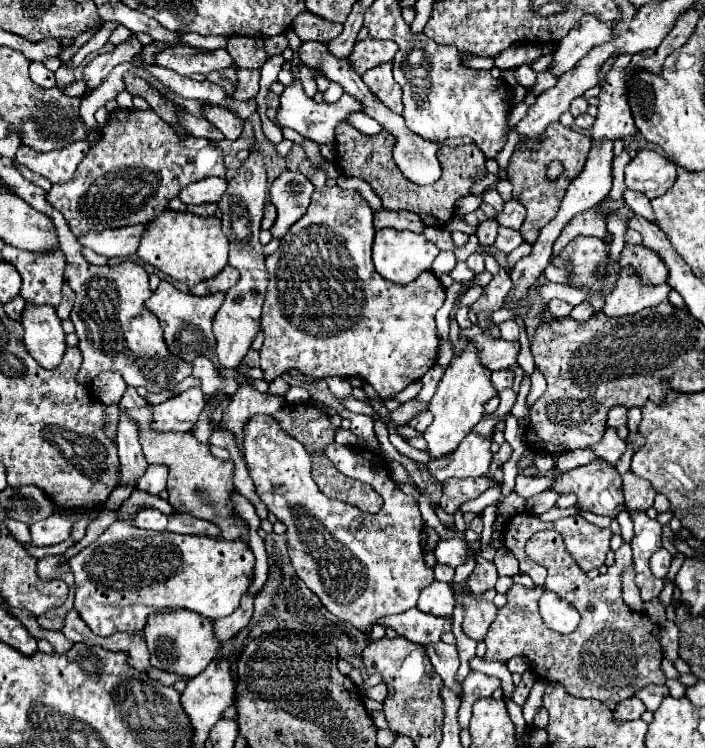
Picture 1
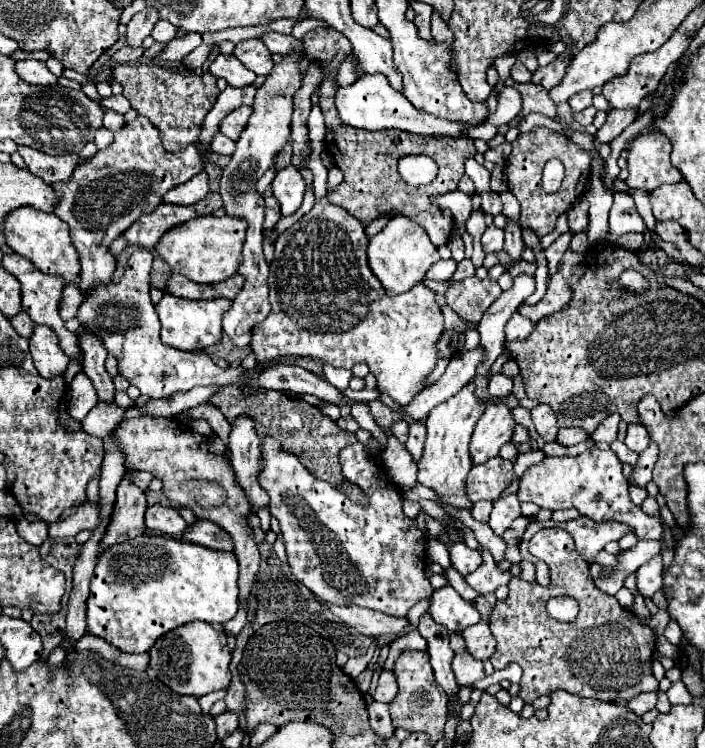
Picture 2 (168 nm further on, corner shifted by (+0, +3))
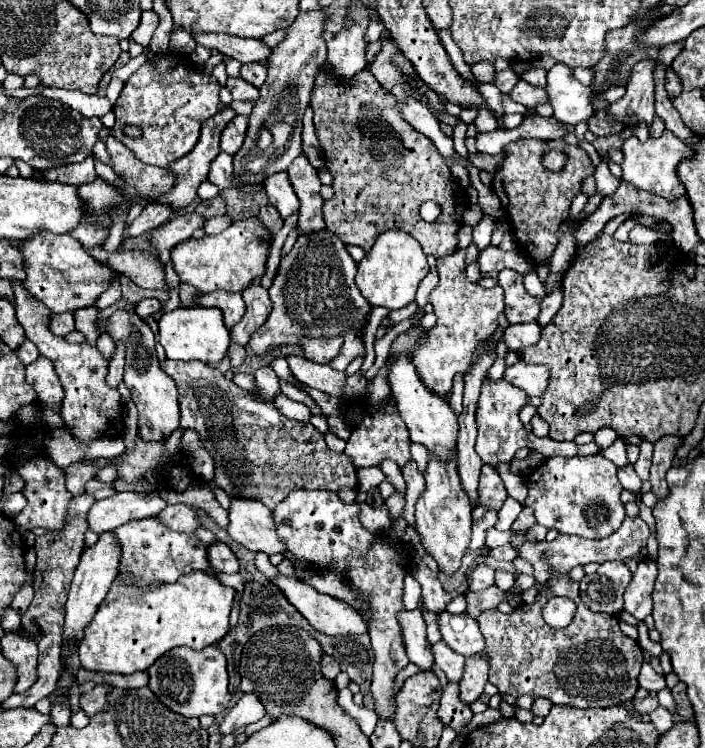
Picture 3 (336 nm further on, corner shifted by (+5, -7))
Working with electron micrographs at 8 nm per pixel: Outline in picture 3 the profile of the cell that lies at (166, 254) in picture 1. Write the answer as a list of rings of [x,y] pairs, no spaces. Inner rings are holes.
[[[253,216],[231,224],[221,234],[189,238],[177,244],[171,250],[171,262],[181,282],[193,286],[199,292],[213,292],[213,290],[241,292],[257,276],[263,276],[271,238],[273,236],[265,228],[261,228],[259,220]]]

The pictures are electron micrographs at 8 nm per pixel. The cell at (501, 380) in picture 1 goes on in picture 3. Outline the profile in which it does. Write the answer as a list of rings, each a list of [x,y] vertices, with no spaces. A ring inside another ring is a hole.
[[[517,362],[513,366],[509,366],[505,370],[503,376],[509,384],[521,388],[527,392],[527,396],[541,396],[541,392],[545,392],[547,388],[547,378],[549,372],[543,366],[533,366],[533,364],[525,364],[525,362]]]

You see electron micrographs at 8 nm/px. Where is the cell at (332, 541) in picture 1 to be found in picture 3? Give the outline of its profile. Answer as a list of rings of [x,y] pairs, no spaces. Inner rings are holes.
[[[297,488],[297,490],[289,492],[285,496],[285,500],[281,500],[275,506],[275,510],[271,514],[273,514],[273,520],[275,520],[277,536],[283,540],[283,544],[287,546],[287,550],[293,554],[295,560],[313,564],[317,572],[335,572],[335,574],[343,576],[345,582],[349,584],[349,588],[353,590],[353,594],[357,596],[357,602],[361,604],[357,612],[363,618],[367,618],[371,646],[373,646],[373,654],[375,654],[373,682],[371,682],[375,712],[383,718],[393,718],[393,710],[395,710],[393,680],[395,680],[395,674],[409,664],[409,656],[407,656],[405,642],[403,642],[403,630],[401,630],[401,624],[397,620],[397,614],[405,610],[405,606],[403,606],[403,578],[405,578],[407,570],[413,572],[413,554],[411,554],[411,550],[401,542],[389,542],[385,532],[367,530],[359,520],[361,502],[343,502],[337,492]]]

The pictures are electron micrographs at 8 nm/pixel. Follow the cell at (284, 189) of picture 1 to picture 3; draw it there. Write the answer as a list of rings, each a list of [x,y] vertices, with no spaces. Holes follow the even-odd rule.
[[[285,172],[271,174],[265,180],[265,192],[269,196],[269,204],[277,208],[281,218],[287,218],[299,210],[299,198],[295,196]]]

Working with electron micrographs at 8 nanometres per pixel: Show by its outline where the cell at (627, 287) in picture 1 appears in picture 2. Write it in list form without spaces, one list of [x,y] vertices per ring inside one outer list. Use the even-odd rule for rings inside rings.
[[[626,270],[626,272],[620,276],[620,280],[622,280],[622,286],[628,288],[630,292],[642,294],[644,290],[648,290],[648,280],[646,280],[642,274],[638,274],[636,270]]]

